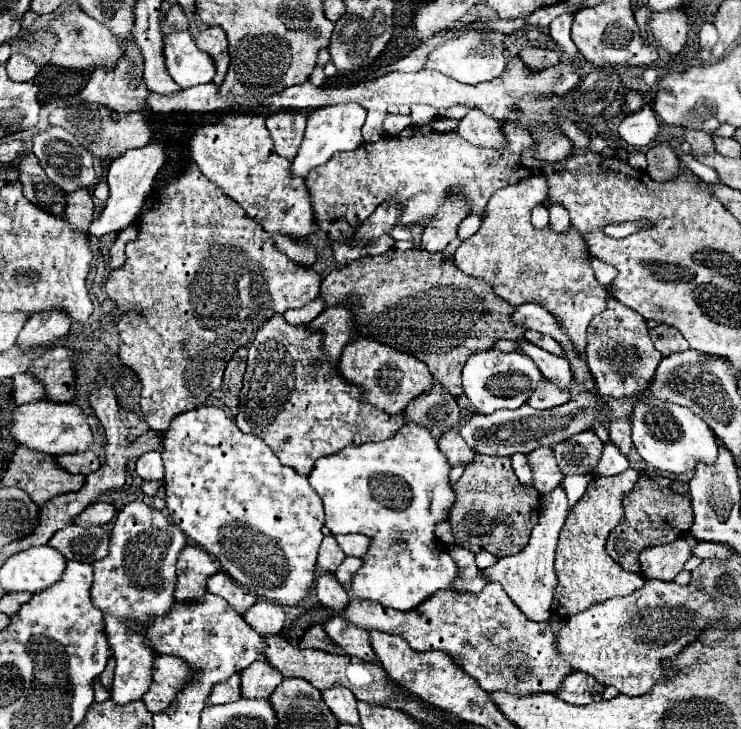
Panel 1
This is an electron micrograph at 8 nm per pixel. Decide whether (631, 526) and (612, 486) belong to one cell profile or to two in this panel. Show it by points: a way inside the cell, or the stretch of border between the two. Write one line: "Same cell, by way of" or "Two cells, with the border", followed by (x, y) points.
Two cells, with the border (640, 473), (633, 489), (624, 495), (622, 501), (623, 521), (609, 534), (605, 544), (607, 554), (620, 564)

